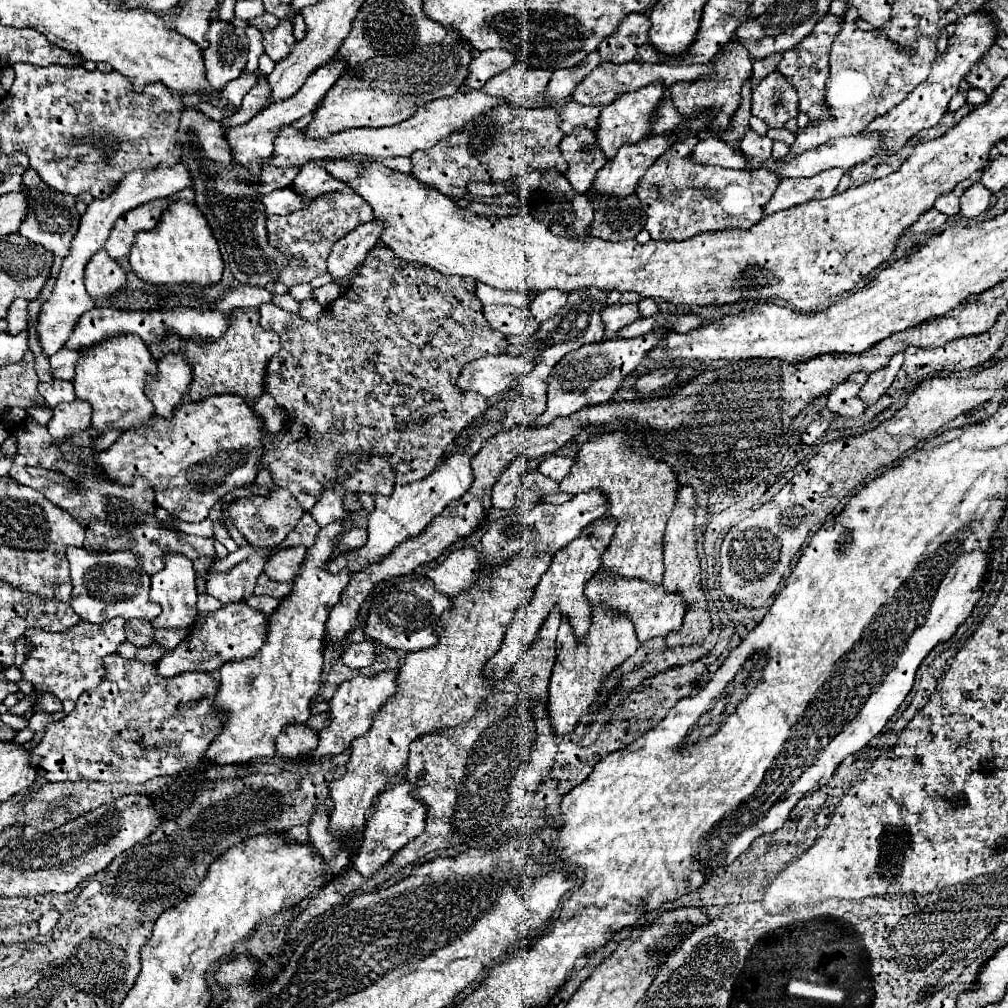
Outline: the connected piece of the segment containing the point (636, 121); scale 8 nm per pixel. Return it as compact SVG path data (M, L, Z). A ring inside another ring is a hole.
M659 81L649 83L637 91L631 91L619 99L615 99L611 105L601 109L599 115L599 125L597 125L597 145L603 151L603 155L607 159L613 159L619 151L621 145L625 143L637 143L639 139L643 139L649 131L649 119L655 113L655 107L659 105L659 101L663 99L663 85L659 85Z

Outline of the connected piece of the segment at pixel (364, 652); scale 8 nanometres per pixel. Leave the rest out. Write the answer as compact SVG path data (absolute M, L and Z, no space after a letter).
M371 641L355 643L343 653L343 663L353 669L369 667L369 665L373 665L373 661L375 661L375 649L373 649Z

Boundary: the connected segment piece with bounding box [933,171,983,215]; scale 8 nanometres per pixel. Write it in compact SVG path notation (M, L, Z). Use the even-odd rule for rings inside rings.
M977 171L977 173L973 173L969 179L961 181L949 195L941 195L941 197L937 197L937 201L935 201L933 207L935 207L937 211L945 213L945 215L955 215L957 209L959 209L959 197L963 195L963 191L965 191L967 187L971 187L975 181L979 181L981 175L983 175L983 171Z

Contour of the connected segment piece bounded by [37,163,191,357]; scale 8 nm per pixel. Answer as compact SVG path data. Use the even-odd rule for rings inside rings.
M177 163L175 167L163 167L163 169L157 169L157 171L151 171L151 173L135 171L135 173L129 173L127 177L123 177L123 181L119 181L113 195L109 195L107 199L95 199L87 207L85 215L81 217L81 225L79 225L79 229L77 229L77 233L75 233L75 237L71 241L71 253L63 259L63 265L61 265L53 295L41 307L37 333L39 333L41 345L43 345L43 353L47 353L49 357L55 355L67 343L67 339L71 337L79 317L95 307L95 301L91 299L91 295L85 289L85 267L91 261L91 257L99 249L103 249L115 221L123 213L127 213L127 211L131 211L131 209L135 209L139 205L145 205L145 203L149 203L153 199L171 197L173 193L177 193L181 189L187 189L187 187L191 187L191 177L189 177L185 165L181 165L181 163Z

